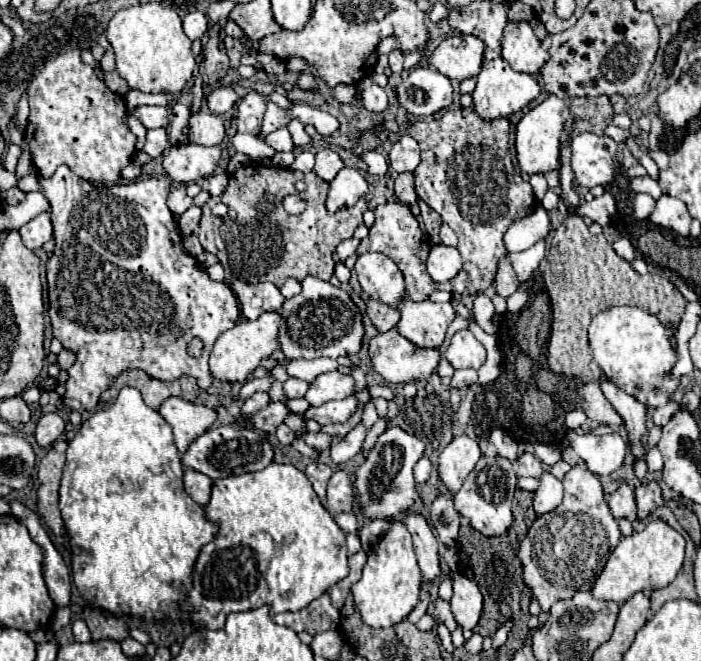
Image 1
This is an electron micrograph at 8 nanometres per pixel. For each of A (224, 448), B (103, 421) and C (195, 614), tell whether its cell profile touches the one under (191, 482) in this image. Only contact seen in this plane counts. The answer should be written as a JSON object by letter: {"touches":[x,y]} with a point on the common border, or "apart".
{"A":{"touches":[199,472]},"B":{"touches":[187,493]},"C":{"touches":[210,494]}}

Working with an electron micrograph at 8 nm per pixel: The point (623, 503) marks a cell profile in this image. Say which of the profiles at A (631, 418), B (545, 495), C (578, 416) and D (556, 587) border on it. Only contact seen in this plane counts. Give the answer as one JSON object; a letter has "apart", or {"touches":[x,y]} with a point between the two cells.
{"A":"apart","B":"apart","C":"apart","D":{"touches":[610,509]}}

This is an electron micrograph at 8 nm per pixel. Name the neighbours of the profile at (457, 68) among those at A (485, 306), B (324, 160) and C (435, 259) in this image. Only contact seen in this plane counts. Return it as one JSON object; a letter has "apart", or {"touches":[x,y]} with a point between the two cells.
{"A":"apart","B":"apart","C":"apart"}

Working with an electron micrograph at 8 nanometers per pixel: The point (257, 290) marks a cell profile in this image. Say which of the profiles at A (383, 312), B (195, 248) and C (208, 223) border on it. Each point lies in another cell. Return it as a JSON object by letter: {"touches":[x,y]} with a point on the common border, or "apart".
{"A":"apart","B":"apart","C":{"touches":[256,283]}}

